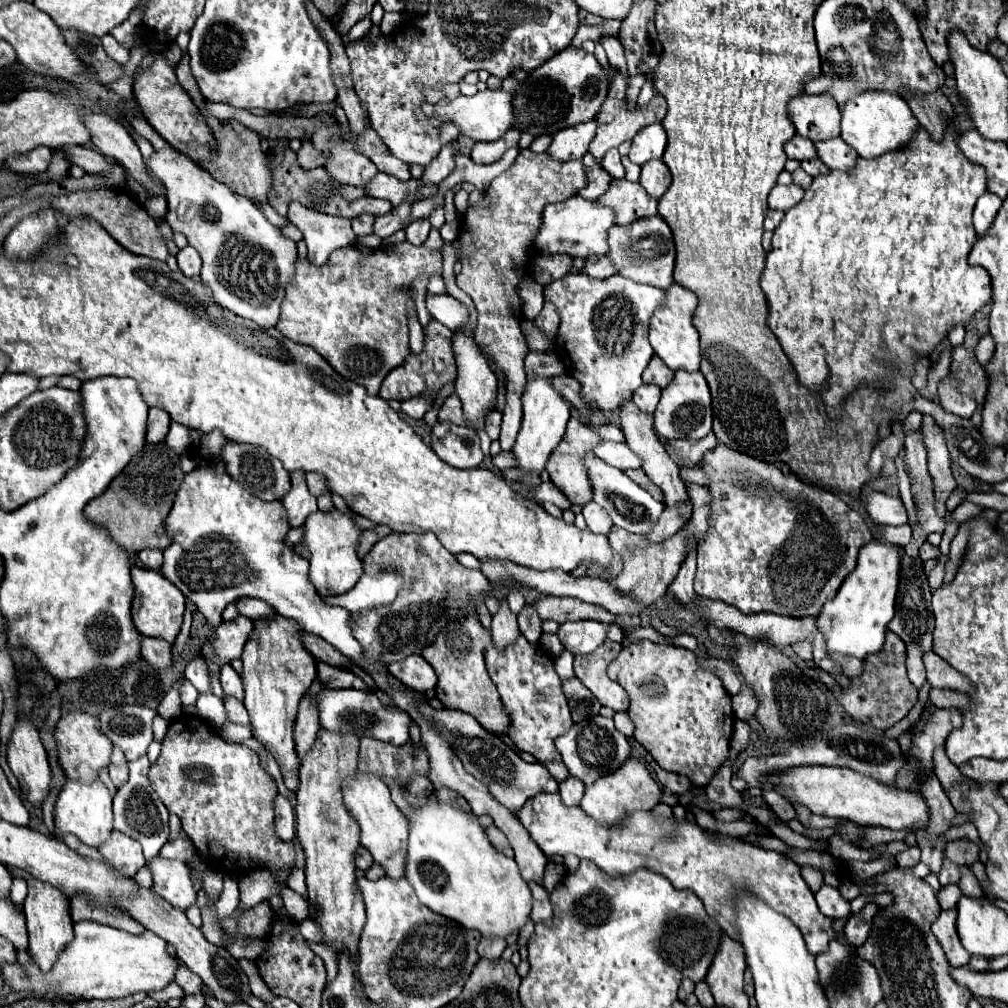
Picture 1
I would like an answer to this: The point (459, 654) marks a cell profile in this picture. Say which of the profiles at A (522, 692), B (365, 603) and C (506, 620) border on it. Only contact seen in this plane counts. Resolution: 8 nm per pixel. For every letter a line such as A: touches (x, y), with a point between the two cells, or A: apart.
A: touches (497, 689)
B: apart
C: touches (490, 636)

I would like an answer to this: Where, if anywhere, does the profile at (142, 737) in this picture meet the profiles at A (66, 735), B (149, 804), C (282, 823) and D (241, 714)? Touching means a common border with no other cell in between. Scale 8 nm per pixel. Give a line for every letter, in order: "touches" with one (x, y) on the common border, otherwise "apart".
A: touches (103, 732)
B: touches (137, 758)
C: apart
D: apart

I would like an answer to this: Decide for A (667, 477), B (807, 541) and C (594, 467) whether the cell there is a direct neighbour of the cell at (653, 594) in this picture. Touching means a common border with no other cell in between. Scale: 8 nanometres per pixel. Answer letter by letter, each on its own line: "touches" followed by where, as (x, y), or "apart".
A: touches (687, 492)
B: touches (709, 514)
C: touches (627, 530)

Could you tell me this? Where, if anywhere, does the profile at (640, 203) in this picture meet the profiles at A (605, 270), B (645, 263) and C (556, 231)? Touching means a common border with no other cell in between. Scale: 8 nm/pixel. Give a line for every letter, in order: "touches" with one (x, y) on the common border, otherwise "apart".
A: apart
B: touches (636, 219)
C: touches (611, 209)

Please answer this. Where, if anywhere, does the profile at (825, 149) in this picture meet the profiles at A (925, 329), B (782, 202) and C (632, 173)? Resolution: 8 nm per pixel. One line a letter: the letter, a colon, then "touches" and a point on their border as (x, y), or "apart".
A: touches (847, 170)
B: apart
C: apart

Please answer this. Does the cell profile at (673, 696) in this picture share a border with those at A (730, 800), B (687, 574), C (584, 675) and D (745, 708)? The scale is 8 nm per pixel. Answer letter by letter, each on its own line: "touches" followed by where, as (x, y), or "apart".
A: touches (714, 773)
B: apart
C: touches (617, 681)
D: touches (732, 707)

